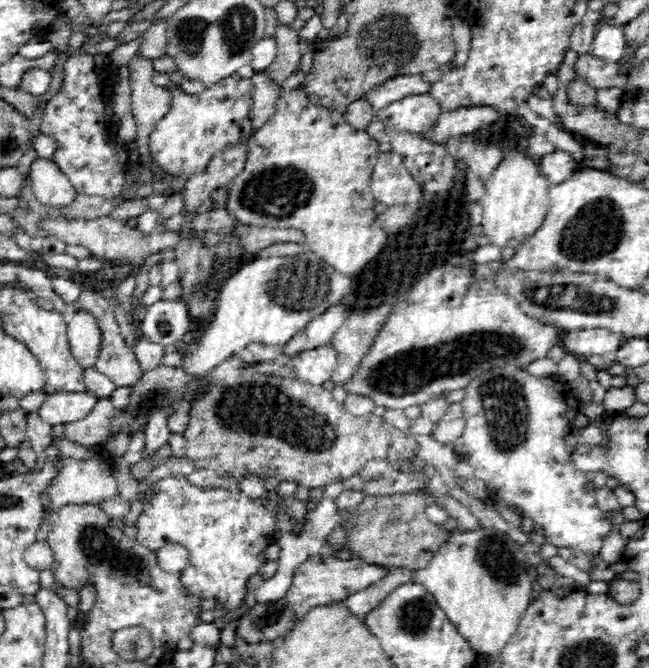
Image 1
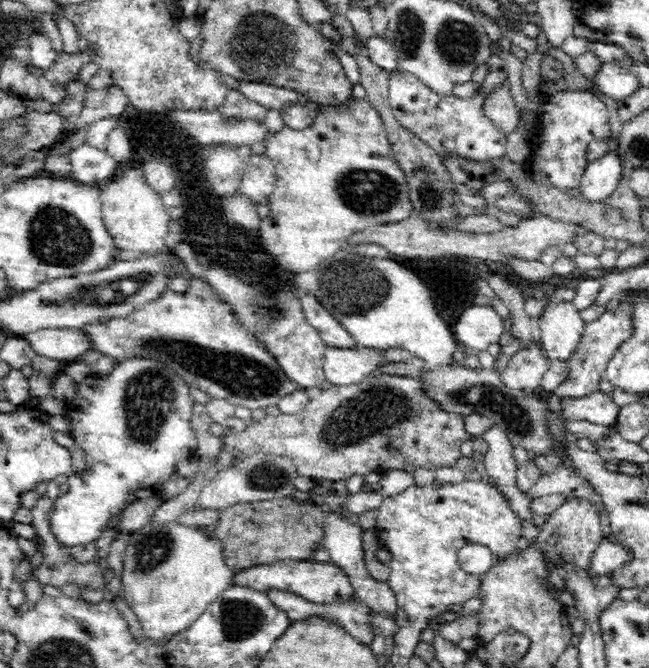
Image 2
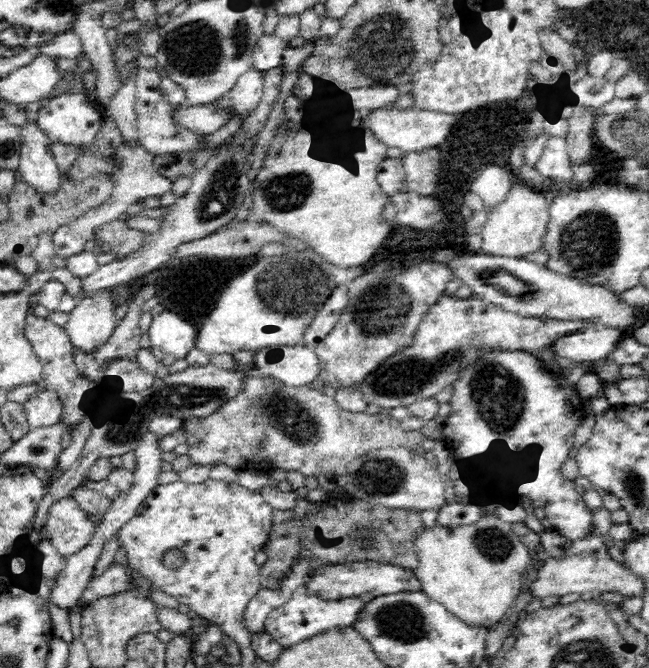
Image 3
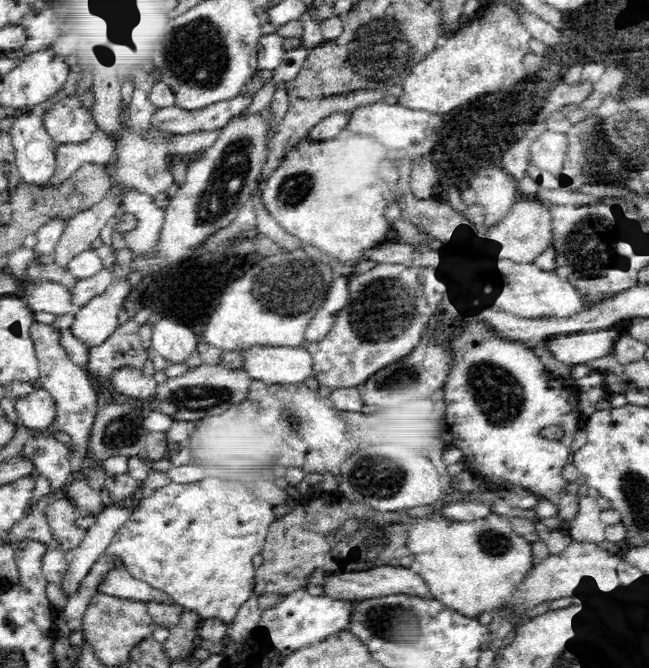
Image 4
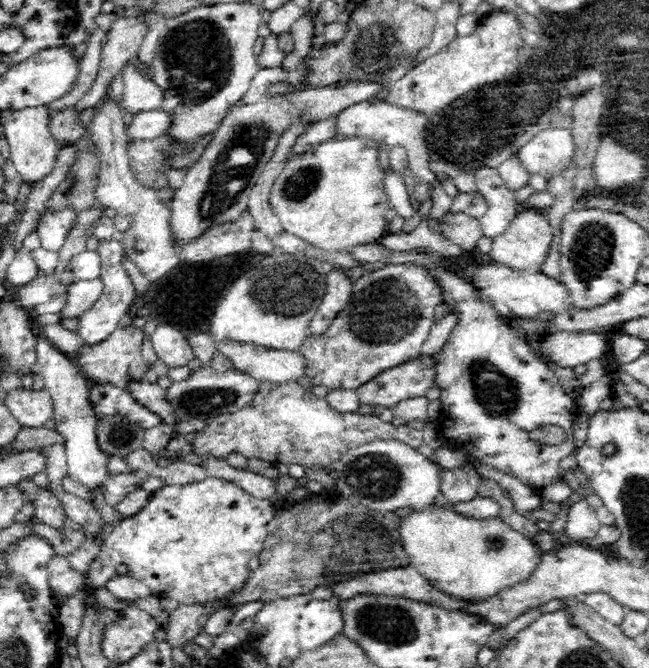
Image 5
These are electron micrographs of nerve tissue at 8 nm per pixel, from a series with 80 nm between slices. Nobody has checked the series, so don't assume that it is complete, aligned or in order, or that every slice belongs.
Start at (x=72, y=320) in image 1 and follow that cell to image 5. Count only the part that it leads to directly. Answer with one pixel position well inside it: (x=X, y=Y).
(x=94, y=326)

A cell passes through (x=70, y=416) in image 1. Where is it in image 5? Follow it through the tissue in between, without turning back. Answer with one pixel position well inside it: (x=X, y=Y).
(x=32, y=408)

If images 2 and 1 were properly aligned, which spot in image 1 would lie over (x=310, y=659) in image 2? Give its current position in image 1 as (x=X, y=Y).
(x=338, y=659)

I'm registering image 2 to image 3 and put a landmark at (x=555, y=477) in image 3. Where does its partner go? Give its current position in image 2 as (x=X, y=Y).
(x=93, y=477)

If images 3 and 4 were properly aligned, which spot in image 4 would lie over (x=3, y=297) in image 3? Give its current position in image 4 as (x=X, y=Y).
(x=3, y=297)

